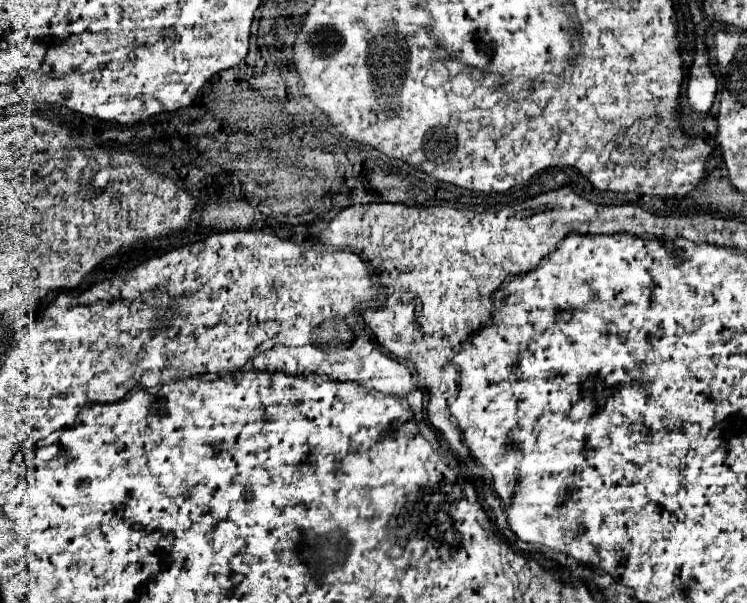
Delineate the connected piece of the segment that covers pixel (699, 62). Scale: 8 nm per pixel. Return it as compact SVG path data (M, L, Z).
M700 54L694 60L688 76L688 106L698 116L704 116L714 102L716 88L718 88L718 80L710 70L710 60L706 54Z

